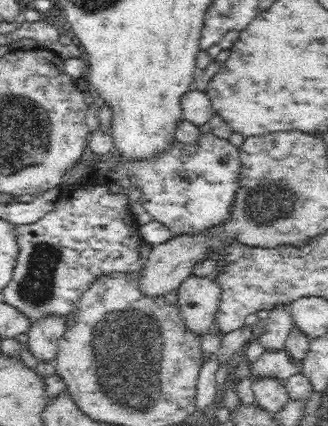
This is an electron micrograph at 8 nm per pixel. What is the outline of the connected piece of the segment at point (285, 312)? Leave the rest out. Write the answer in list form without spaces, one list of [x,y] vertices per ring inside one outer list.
[[[279,305],[269,310],[261,333],[255,337],[266,350],[284,350],[292,327],[295,327],[295,322],[290,316],[288,306]]]

